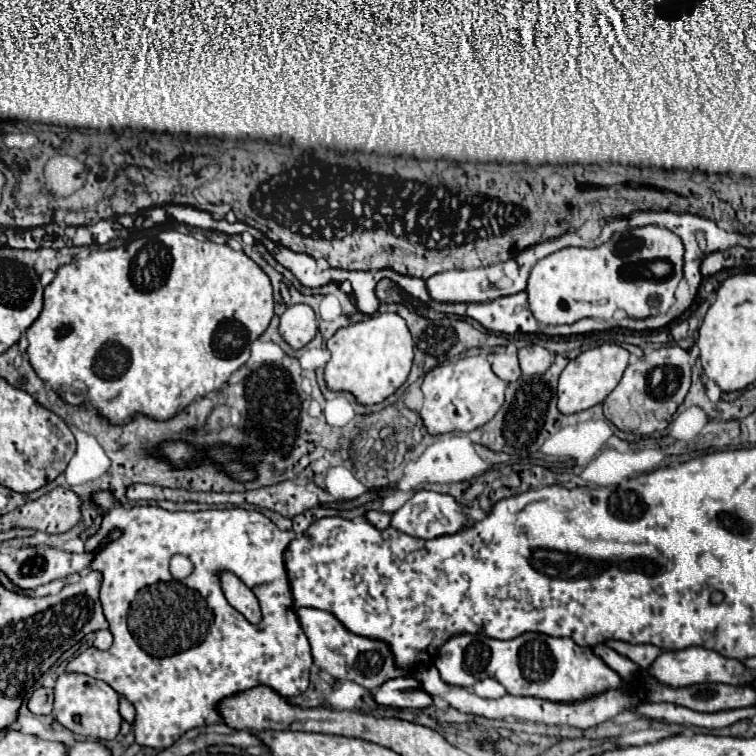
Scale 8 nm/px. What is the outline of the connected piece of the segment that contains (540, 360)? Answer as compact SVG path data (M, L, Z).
M528 345L528 347L518 349L518 359L520 359L522 373L540 375L552 365L554 355L548 349L544 349L542 345Z

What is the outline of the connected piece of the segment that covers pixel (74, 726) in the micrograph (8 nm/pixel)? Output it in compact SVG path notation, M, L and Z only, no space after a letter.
M62 673L58 677L54 687L52 715L66 729L100 741L114 739L120 733L120 723L122 723L122 717L118 713L118 693L108 683L78 673Z

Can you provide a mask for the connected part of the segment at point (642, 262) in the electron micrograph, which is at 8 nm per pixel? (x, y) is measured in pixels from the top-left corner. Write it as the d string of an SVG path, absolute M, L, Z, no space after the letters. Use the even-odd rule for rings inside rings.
M644 225L640 229L632 229L632 233L614 233L610 241L594 249L584 249L584 247L560 249L540 259L532 267L526 287L528 307L532 315L544 325L576 323L578 319L584 317L612 319L614 311L618 309L626 311L628 317L634 319L666 313L668 307L674 303L674 291L682 281L682 263L684 263L682 255L684 255L684 245L680 237L674 235L670 229L658 225Z

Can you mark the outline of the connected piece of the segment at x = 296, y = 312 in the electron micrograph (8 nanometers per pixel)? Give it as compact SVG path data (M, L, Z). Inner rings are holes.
M290 305L280 317L280 335L292 349L300 349L310 343L316 331L318 323L310 305Z

